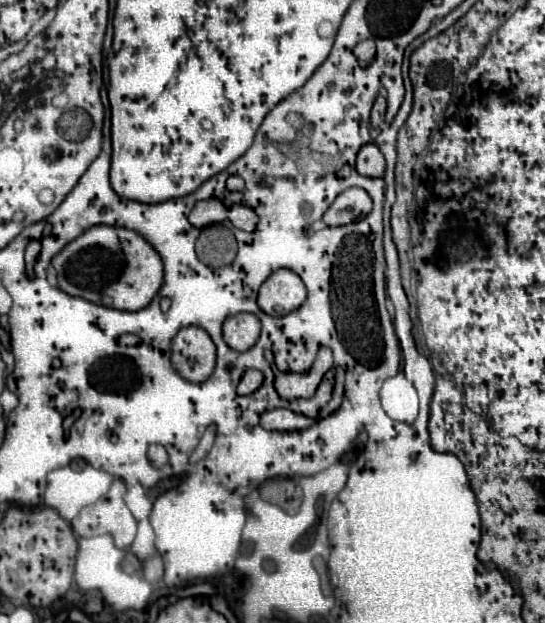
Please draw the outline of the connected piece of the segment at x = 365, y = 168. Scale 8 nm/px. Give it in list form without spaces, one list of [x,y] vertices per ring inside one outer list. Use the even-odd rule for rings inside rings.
[[[369,143],[359,151],[359,155],[357,155],[357,173],[363,175],[363,177],[371,177],[371,179],[383,177],[383,173],[385,173],[385,157],[379,151],[377,145]]]

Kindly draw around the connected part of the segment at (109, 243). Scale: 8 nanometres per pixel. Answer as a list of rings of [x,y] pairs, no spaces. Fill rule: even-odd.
[[[95,225],[87,229],[53,257],[53,267],[57,269],[59,289],[65,293],[123,311],[147,307],[163,285],[163,261],[159,253],[147,239],[125,227]]]

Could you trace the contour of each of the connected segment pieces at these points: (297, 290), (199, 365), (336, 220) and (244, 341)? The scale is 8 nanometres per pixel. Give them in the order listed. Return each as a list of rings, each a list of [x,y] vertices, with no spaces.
[[[277,269],[259,289],[257,303],[267,315],[287,315],[307,299],[305,283],[291,269]]]
[[[183,327],[173,337],[171,363],[183,379],[203,383],[215,369],[215,343],[205,329]]]
[[[351,187],[347,191],[343,191],[333,205],[325,211],[323,221],[329,227],[337,227],[337,225],[347,225],[351,221],[357,221],[361,217],[365,217],[371,211],[371,197],[359,189],[359,187]]]
[[[253,313],[231,315],[223,323],[223,339],[235,351],[247,351],[255,345],[261,331],[261,321]]]

